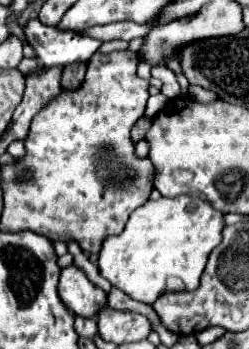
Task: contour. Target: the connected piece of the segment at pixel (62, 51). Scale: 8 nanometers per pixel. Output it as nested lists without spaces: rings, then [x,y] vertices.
[[[29,19],[23,27],[23,35],[27,43],[35,49],[37,59],[45,67],[51,65],[65,67],[67,63],[75,63],[75,61],[87,63],[101,45],[99,41],[87,39],[85,35],[63,31],[59,27],[49,27],[39,19]]]

